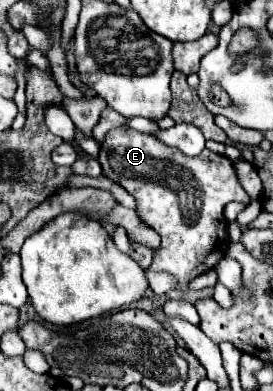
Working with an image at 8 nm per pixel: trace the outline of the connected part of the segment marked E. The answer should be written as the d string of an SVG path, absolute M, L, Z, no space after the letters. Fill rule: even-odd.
M110 129L104 137L104 141L100 143L98 161L102 165L104 175L108 179L112 179L114 183L122 185L136 199L136 213L138 213L140 221L160 235L162 243L154 253L154 259L150 265L152 269L174 275L180 283L180 289L186 289L192 279L214 269L224 259L226 249L230 245L230 237L226 233L228 221L224 219L222 209L230 201L240 201L244 205L250 203L248 193L242 189L242 185L236 179L234 165L230 159L226 159L224 155L216 155L208 149L204 149L196 157L188 157L188 155L182 155L178 149L160 143L154 135L138 133L134 129L128 129L128 131ZM222 219L224 219L224 235L218 235L218 227L220 227Z

